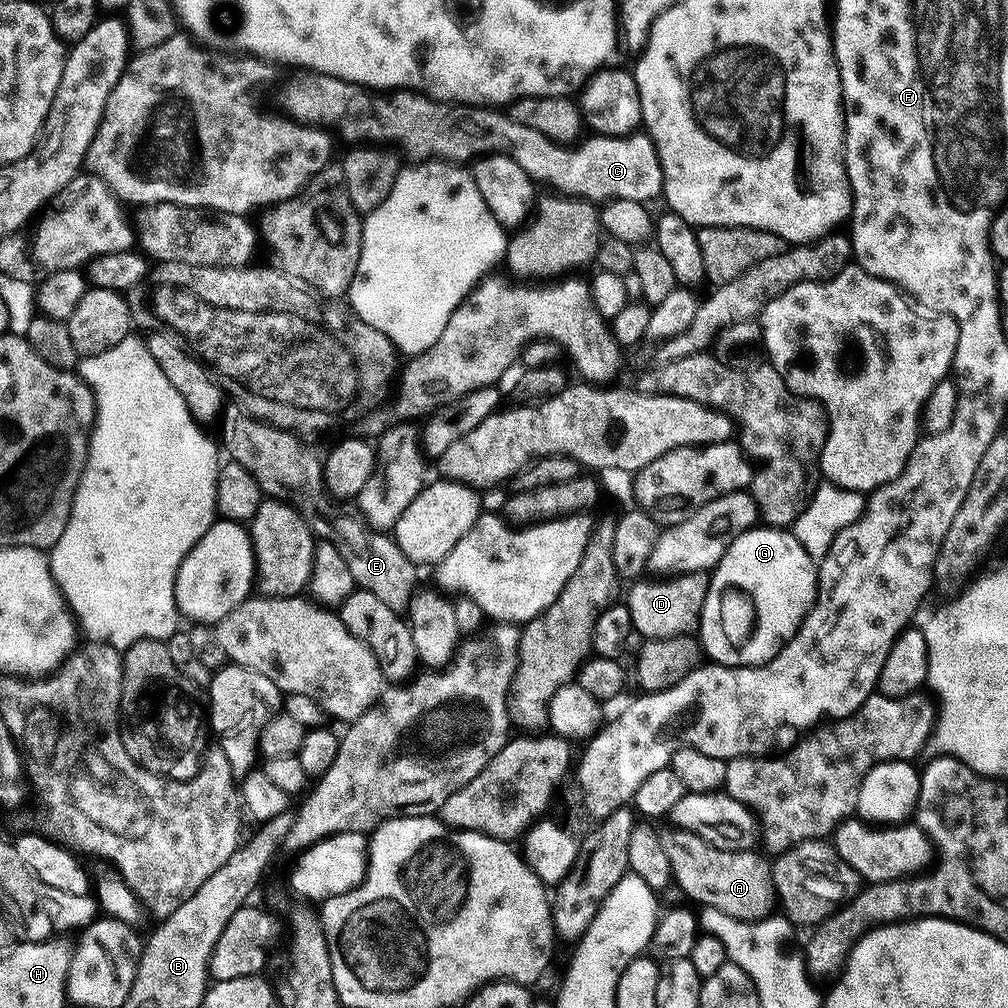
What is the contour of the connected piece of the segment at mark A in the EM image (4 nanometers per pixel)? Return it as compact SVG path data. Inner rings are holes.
M668 826L668 829L661 831L659 835L662 850L666 852L666 858L670 858L675 887L680 887L690 899L697 900L704 908L722 910L722 914L730 914L730 918L739 920L767 920L769 916L773 915L777 899L772 887L772 865L767 859L763 860L765 857L759 851L727 852L718 850L702 838L698 838L698 834L675 826Z

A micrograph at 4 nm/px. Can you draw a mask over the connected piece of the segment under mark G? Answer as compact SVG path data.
M757 526L751 528L749 532L744 532L726 550L726 554L716 563L716 567L711 569L710 579L708 581L708 593L706 602L702 606L700 615L700 627L698 629L698 639L703 652L711 663L724 664L727 668L758 668L761 664L770 662L794 638L794 634L800 629L800 624L806 618L806 614L812 608L812 603L816 601L816 573L817 565L812 556L806 554L806 550L798 542L798 538L793 536L791 531L782 528L773 528L771 526Z

